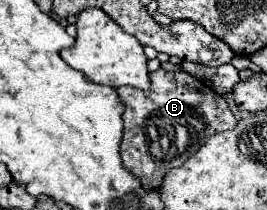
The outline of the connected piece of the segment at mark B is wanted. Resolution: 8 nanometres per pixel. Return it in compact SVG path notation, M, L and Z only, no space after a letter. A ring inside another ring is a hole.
M158 69L158 71L150 73L150 81L152 81L152 85L146 91L140 91L140 89L134 89L134 87L120 87L118 89L118 95L122 97L124 107L126 107L124 115L122 115L124 135L122 135L120 155L122 155L122 161L126 163L126 167L142 181L144 187L158 189L162 185L164 175L170 169L182 167L214 133L234 129L236 119L234 119L224 97L216 95L210 89L202 89L202 85L184 71L172 73L172 71Z

